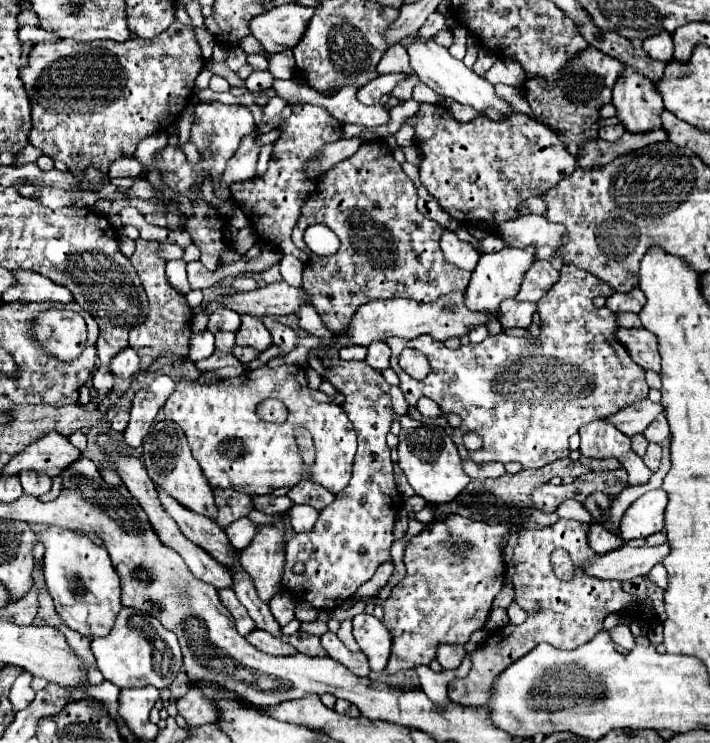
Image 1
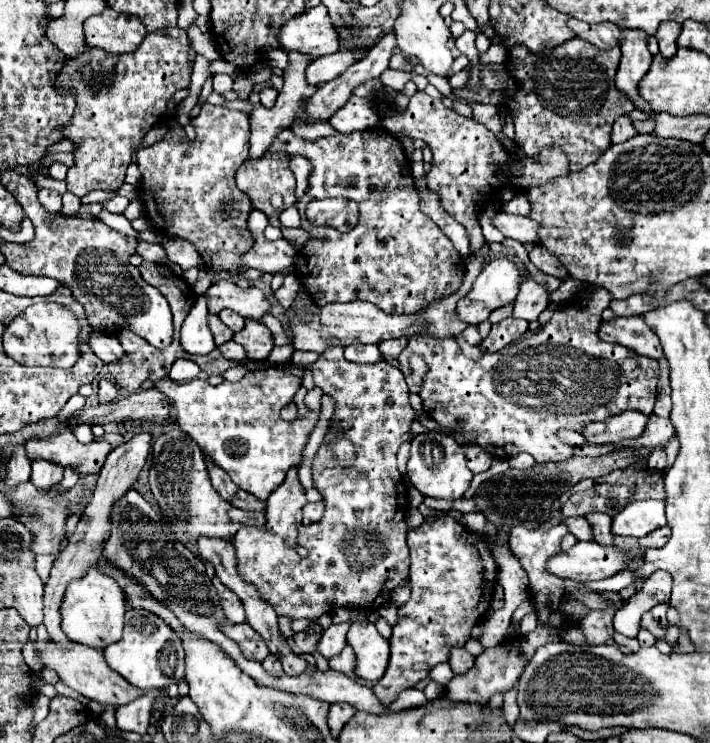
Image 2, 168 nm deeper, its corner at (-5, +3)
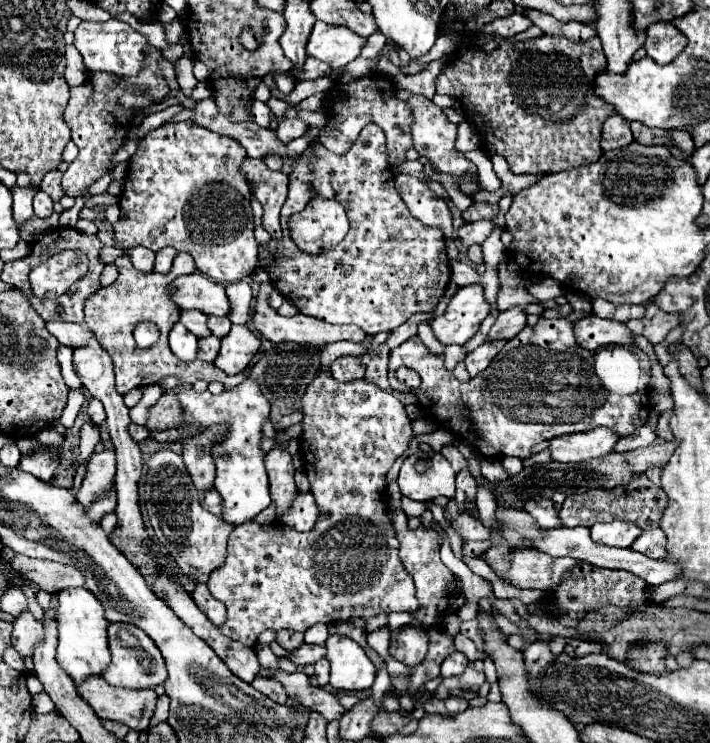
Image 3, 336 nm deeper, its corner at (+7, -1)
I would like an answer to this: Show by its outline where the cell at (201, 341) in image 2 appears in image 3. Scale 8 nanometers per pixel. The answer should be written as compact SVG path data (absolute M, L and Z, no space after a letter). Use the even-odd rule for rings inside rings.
M178 322L170 330L170 350L180 360L194 360L198 352L198 338Z

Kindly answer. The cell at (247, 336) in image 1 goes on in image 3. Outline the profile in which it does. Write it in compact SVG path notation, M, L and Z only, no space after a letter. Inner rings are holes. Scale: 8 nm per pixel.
M232 326L230 334L222 338L222 348L214 364L226 374L238 374L250 364L258 350L260 338L248 326Z

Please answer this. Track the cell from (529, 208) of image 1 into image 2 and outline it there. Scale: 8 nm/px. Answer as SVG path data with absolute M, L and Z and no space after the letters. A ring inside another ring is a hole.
M518 192L518 194L514 194L512 200L504 202L500 210L502 210L502 212L508 212L508 214L522 214L522 216L528 216L528 212L530 212L530 202L528 202L526 194Z

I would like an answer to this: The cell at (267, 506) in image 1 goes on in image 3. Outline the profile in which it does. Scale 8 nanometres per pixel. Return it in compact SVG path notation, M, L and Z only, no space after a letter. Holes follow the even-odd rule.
M208 490L208 492L204 492L204 494L202 494L202 506L204 506L208 512L220 516L220 514L222 514L222 496L218 494L218 490Z

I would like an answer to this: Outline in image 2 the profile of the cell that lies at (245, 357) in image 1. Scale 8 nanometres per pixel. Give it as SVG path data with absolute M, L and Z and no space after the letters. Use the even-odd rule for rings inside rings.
M234 340L224 342L224 346L220 346L218 350L220 350L220 352L222 352L222 356L224 356L224 358L228 358L228 360L244 360L244 358L246 358L244 348L242 348L240 344L236 344Z

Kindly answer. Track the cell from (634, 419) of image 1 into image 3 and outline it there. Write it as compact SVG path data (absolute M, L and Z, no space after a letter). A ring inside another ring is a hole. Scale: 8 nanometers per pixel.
M598 426L588 432L576 432L576 434L564 434L550 440L548 450L552 452L552 458L556 462L584 462L592 458L602 458L610 454L616 446L620 436L606 428Z

